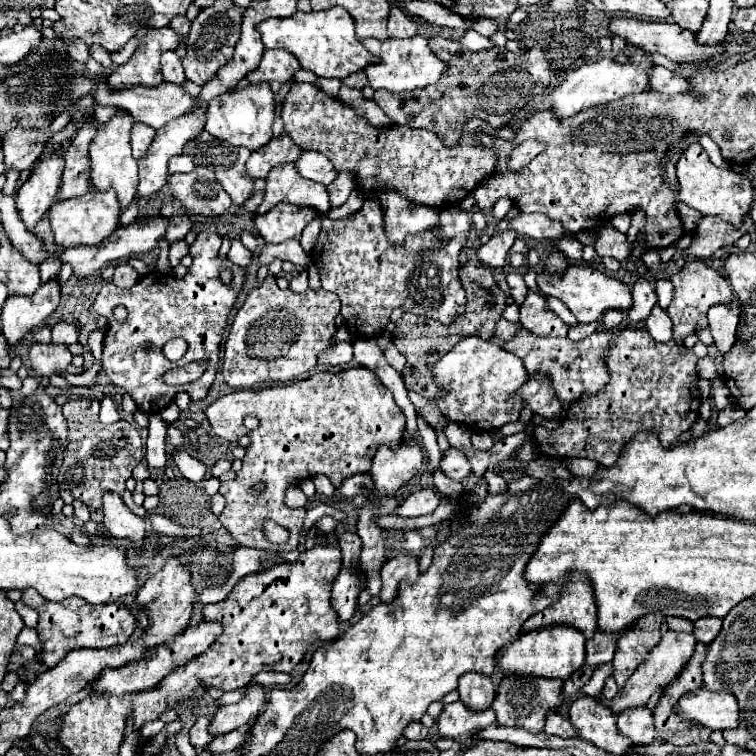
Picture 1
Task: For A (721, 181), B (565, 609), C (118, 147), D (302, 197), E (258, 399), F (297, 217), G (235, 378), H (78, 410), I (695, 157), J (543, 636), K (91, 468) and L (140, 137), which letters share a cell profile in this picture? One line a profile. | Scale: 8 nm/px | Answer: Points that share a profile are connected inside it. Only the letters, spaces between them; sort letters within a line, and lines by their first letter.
A I
B
C
D
E
F
G
H K
J
L

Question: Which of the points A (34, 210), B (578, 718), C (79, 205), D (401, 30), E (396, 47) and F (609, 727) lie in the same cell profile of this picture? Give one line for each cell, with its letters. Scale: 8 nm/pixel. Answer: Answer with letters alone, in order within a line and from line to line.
A
B F
C
D
E

